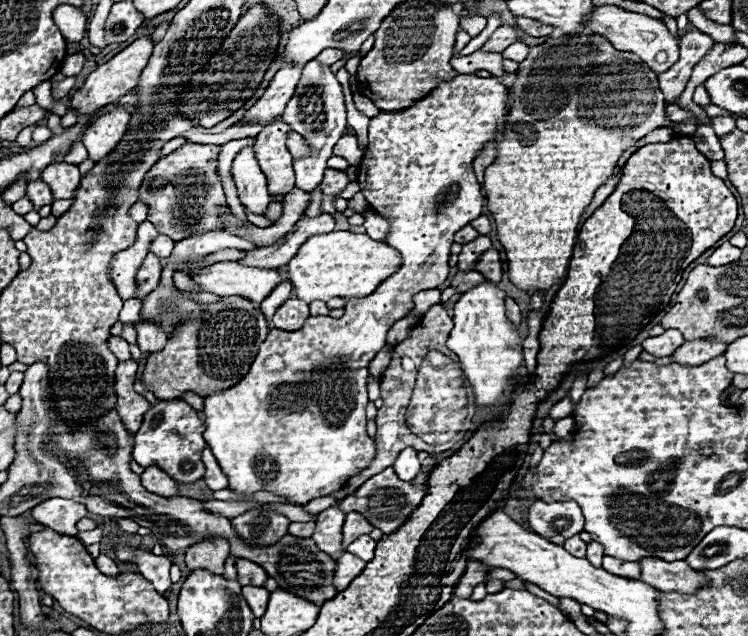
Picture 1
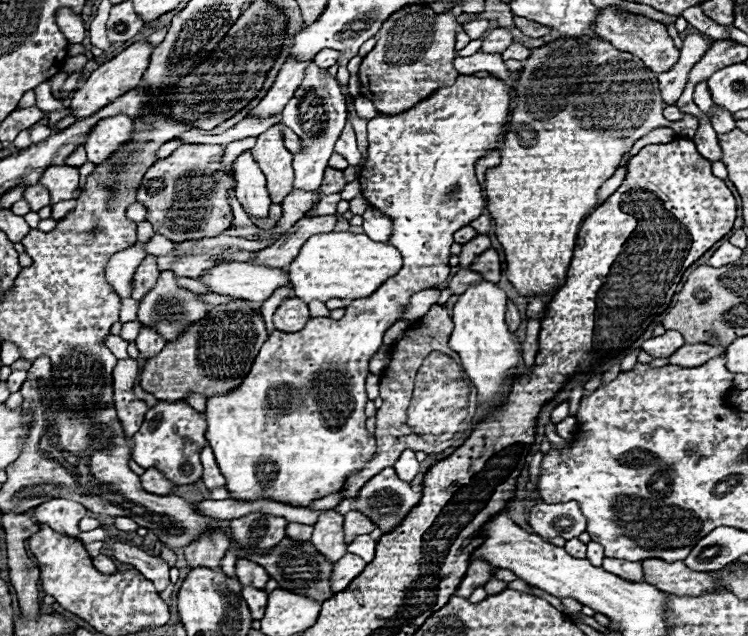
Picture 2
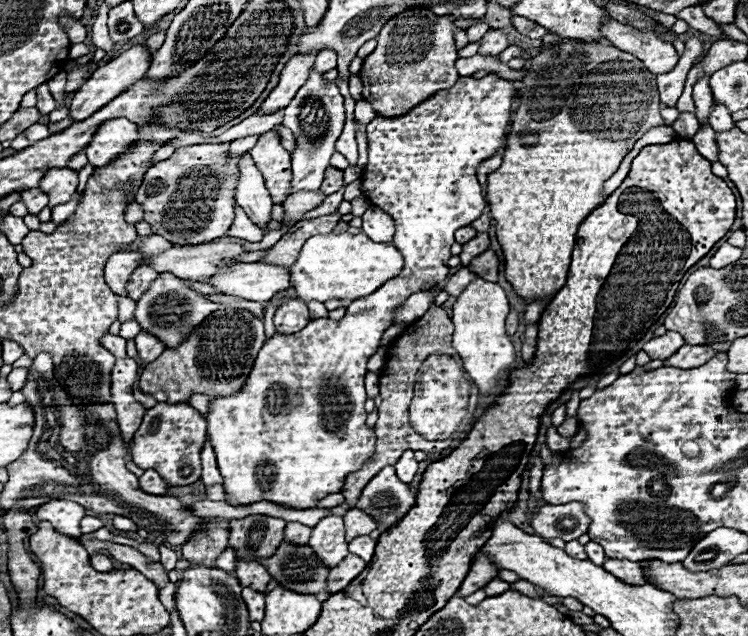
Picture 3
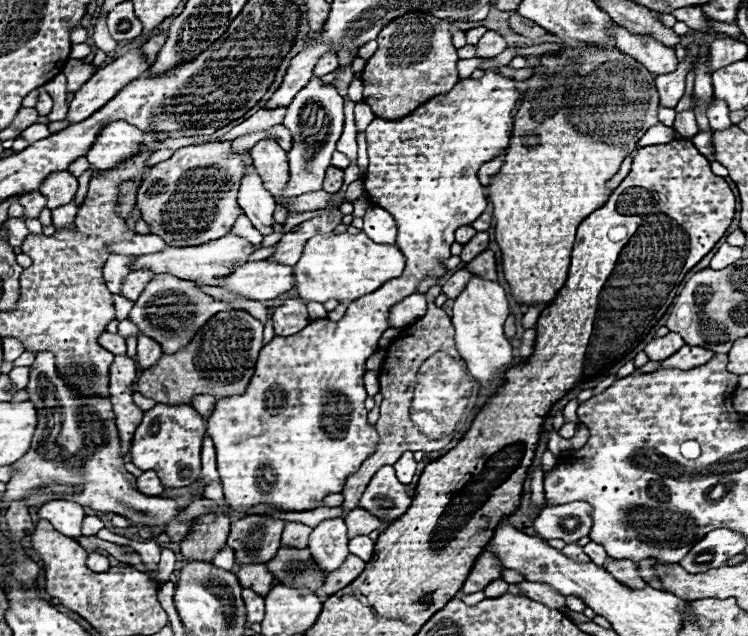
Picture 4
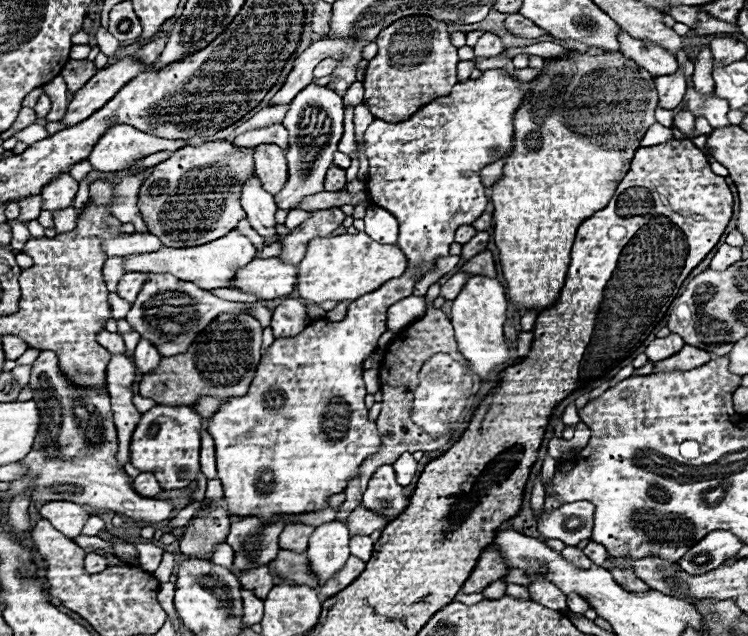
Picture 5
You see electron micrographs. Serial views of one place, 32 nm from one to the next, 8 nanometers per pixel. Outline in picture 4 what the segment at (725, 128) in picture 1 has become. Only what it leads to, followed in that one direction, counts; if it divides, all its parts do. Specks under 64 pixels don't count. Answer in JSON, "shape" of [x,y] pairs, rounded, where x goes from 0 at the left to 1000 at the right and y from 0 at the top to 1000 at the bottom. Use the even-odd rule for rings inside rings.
{"shape":[[[952,154],[947,170],[944,170],[944,182],[949,189],[949,201],[952,204],[965,204],[965,201],[976,201],[979,192],[973,186],[973,167],[968,157],[960,157],[960,154]]]}

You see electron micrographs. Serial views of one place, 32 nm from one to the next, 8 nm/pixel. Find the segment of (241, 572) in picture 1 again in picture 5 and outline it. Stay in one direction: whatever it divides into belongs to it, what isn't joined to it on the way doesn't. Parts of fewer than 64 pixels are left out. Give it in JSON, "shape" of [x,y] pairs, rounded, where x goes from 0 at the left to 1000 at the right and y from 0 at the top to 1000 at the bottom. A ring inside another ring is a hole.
{"shape":[[[348,890],[348,893],[337,893],[337,896],[329,896],[321,903],[321,915],[324,915],[324,925],[326,928],[334,928],[340,931],[348,943],[356,943],[358,931],[364,928],[364,903],[356,890]]]}

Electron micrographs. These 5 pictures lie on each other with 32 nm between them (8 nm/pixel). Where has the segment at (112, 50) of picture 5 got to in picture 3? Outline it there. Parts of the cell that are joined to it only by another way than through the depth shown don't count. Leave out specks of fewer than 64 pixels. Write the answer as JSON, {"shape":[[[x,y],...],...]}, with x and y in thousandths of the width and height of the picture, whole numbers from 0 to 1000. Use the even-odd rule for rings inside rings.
{"shape":[[[136,6],[134,16],[131,16],[131,25],[123,38],[123,66],[128,75],[139,79],[139,82],[147,82],[152,75],[152,66],[147,63],[144,57],[144,41],[142,41],[142,25],[144,25],[144,9]]]}

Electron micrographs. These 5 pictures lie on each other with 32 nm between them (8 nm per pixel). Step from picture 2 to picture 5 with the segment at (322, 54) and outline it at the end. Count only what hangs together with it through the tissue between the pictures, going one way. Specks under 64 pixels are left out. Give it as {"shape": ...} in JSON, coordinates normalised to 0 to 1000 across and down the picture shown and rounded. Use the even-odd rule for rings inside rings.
{"shape":[[[436,91],[436,94],[430,94],[422,107],[420,107],[420,123],[430,123],[430,119],[439,119],[444,110],[449,107],[449,94],[444,94],[444,91]]]}

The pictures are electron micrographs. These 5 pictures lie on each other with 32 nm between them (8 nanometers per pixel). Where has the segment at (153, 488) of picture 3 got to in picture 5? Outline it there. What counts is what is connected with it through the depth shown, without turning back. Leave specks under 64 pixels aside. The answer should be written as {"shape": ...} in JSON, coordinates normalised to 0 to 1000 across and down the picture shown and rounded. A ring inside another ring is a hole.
{"shape":[[[193,742],[179,752],[179,770],[187,780],[201,780],[201,783],[206,783],[211,774],[217,774],[217,767],[211,764],[211,755],[206,748],[201,748],[201,742]]]}

